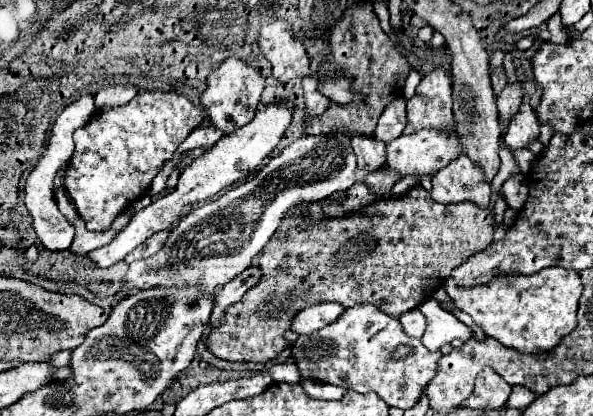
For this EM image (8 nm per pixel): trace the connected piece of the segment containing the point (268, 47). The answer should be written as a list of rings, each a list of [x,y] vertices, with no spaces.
[[[275,20],[273,24],[263,26],[259,46],[273,66],[273,78],[279,82],[285,84],[291,78],[309,74],[309,58],[305,48],[301,42],[293,40],[287,22]]]

